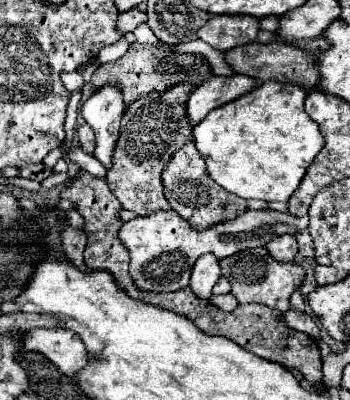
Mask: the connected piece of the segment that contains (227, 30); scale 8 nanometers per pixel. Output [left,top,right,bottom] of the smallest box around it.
[198,16,260,50]

